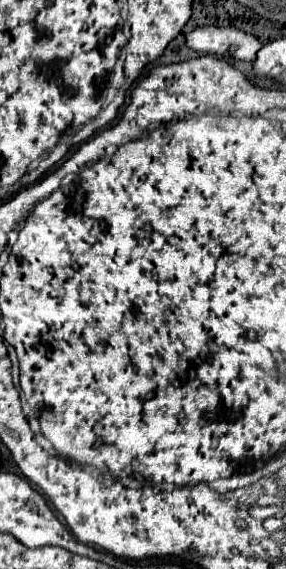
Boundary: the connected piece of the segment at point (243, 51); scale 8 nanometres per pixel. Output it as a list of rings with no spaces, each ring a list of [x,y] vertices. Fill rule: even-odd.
[[[204,26],[186,36],[186,46],[198,54],[230,56],[234,60],[254,62],[256,52],[262,48],[262,42],[256,36],[236,28]]]

